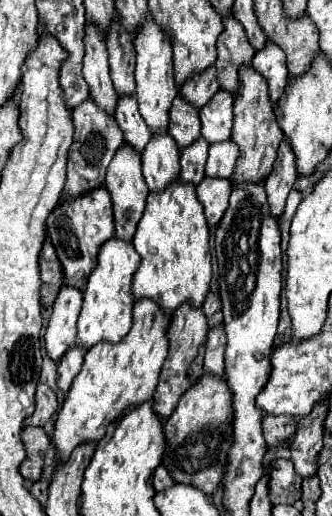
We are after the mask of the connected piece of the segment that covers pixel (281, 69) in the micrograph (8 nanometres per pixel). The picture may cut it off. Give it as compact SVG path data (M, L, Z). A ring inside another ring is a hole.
M267 41L267 45L255 53L253 67L267 79L271 101L277 103L285 85L287 85L287 55L281 53L279 45Z

